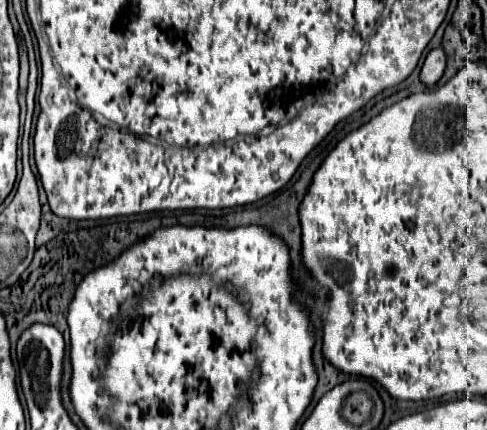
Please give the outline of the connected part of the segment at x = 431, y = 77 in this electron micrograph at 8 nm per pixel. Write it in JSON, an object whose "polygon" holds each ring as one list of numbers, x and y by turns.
{"polygon":[[432,49,422,65,422,71,420,71,420,81,426,85,426,87,434,87,442,73,444,73,444,67,446,67,446,55,442,49]]}

